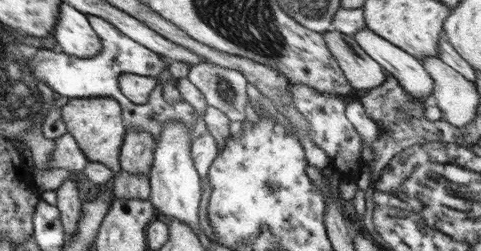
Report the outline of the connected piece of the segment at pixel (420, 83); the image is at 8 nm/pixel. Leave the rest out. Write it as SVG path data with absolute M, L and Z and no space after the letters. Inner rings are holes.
M362 28L353 37L368 56L398 80L410 96L414 96L416 101L424 100L429 104L432 99L432 76L425 70L420 59L394 46L368 28Z

